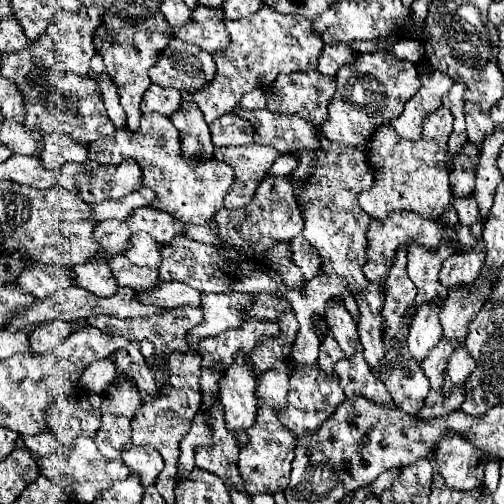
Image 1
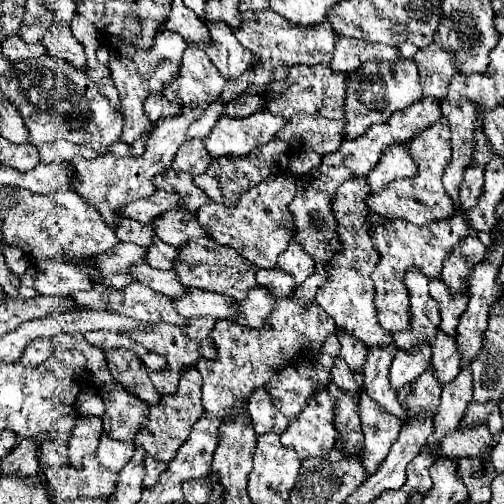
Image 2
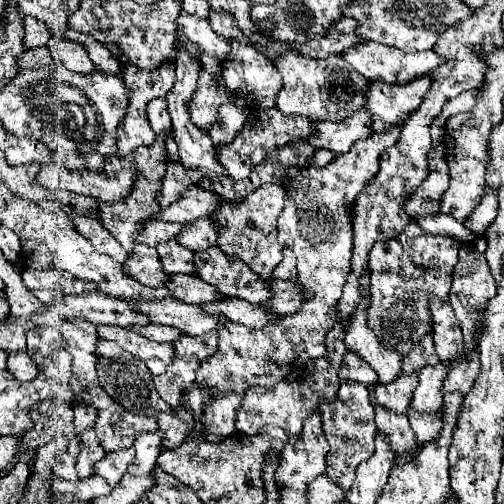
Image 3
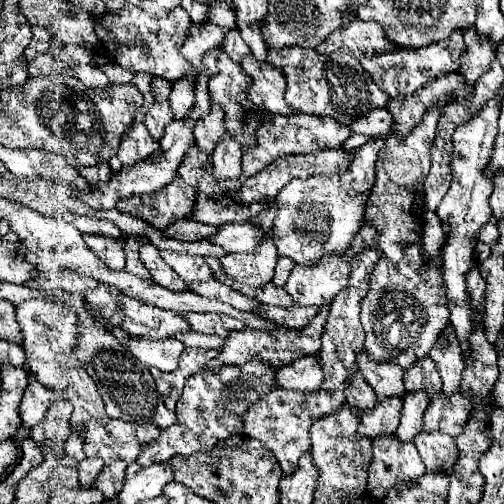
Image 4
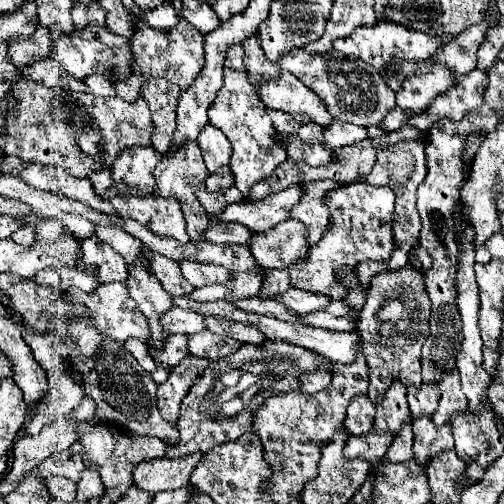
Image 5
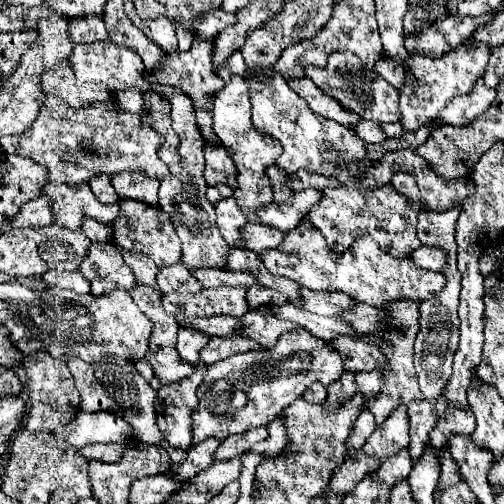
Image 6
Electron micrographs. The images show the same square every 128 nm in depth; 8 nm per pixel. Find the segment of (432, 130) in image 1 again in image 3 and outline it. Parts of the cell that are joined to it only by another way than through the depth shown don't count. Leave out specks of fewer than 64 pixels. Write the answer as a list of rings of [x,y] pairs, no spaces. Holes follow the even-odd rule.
[[[432,146],[428,150],[428,176],[404,202],[404,212],[418,220],[424,216],[440,214],[440,198],[448,188],[448,162],[444,146]]]

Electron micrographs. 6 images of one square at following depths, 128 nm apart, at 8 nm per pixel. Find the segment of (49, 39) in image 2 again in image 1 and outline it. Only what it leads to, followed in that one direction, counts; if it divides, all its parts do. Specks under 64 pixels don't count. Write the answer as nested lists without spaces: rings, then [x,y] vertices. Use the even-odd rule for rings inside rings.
[[[82,6],[76,12],[58,10],[48,22],[46,34],[52,38],[58,58],[74,74],[90,72],[90,58],[96,54],[92,36],[102,24],[102,6]]]

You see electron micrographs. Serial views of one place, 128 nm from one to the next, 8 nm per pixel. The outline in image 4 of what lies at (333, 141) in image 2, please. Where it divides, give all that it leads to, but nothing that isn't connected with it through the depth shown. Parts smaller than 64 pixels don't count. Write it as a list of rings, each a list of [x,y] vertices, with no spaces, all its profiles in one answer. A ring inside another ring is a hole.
[[[374,108],[374,110],[370,110],[368,114],[358,116],[358,118],[350,124],[350,130],[352,130],[354,134],[364,134],[364,136],[368,136],[368,138],[374,138],[374,136],[380,136],[380,134],[390,132],[390,126],[392,126],[390,112],[388,112],[386,108]]]

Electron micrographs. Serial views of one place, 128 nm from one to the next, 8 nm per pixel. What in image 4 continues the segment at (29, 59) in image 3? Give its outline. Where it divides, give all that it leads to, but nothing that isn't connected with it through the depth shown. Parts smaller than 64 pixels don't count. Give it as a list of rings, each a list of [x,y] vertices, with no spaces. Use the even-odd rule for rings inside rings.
[[[44,52],[44,54],[36,56],[28,64],[29,76],[48,76],[48,72],[56,72],[56,58],[50,52]]]

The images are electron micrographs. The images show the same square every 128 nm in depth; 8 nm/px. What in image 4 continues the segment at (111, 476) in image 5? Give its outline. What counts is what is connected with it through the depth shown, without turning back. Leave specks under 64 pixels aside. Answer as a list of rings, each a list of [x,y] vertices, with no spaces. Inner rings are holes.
[[[42,298],[26,300],[16,306],[16,322],[20,324],[22,346],[26,350],[26,366],[30,368],[30,372],[36,376],[40,384],[50,386],[54,390],[62,390],[64,398],[74,406],[70,422],[72,430],[76,430],[78,426],[84,426],[86,430],[86,442],[84,442],[86,456],[100,456],[104,464],[110,464],[112,460],[118,458],[124,458],[128,464],[132,464],[140,454],[140,448],[144,448],[148,440],[156,440],[160,428],[152,424],[132,424],[132,422],[112,420],[106,414],[96,382],[88,376],[84,362],[74,356],[76,338],[82,330],[74,308],[62,302],[46,302]]]

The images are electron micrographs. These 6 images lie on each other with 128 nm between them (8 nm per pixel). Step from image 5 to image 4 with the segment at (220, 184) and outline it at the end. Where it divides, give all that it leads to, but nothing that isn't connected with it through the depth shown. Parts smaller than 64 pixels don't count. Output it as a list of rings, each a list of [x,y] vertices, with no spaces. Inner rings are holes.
[[[224,132],[224,138],[214,148],[214,176],[218,180],[224,178],[238,178],[240,176],[240,144],[234,142],[230,132]]]

